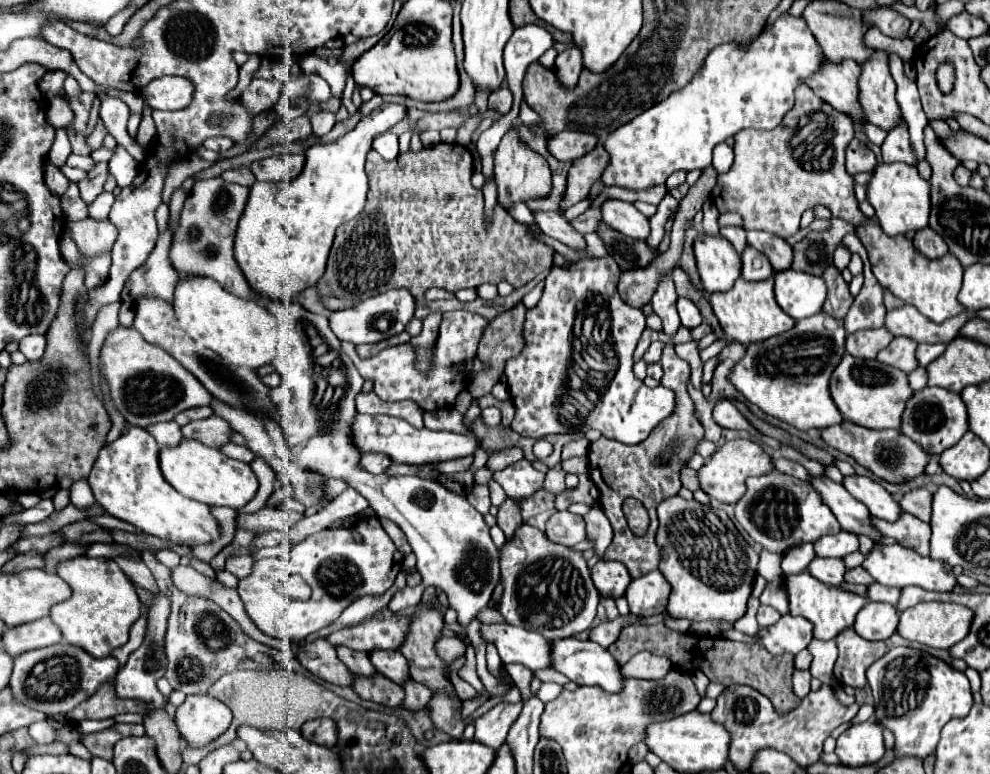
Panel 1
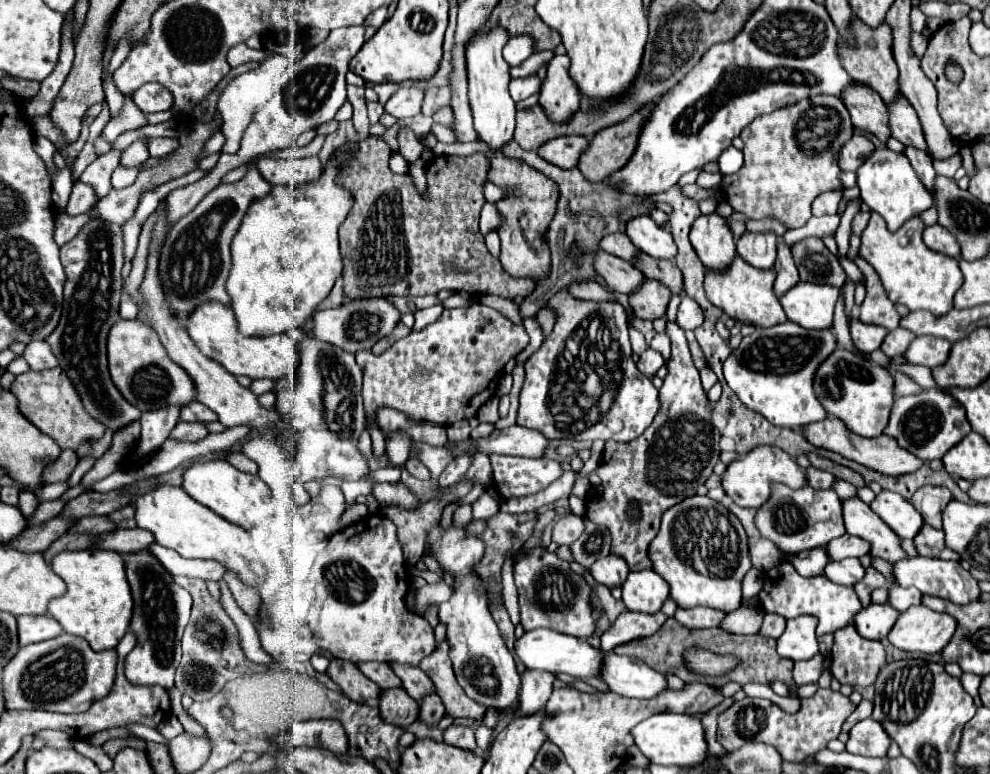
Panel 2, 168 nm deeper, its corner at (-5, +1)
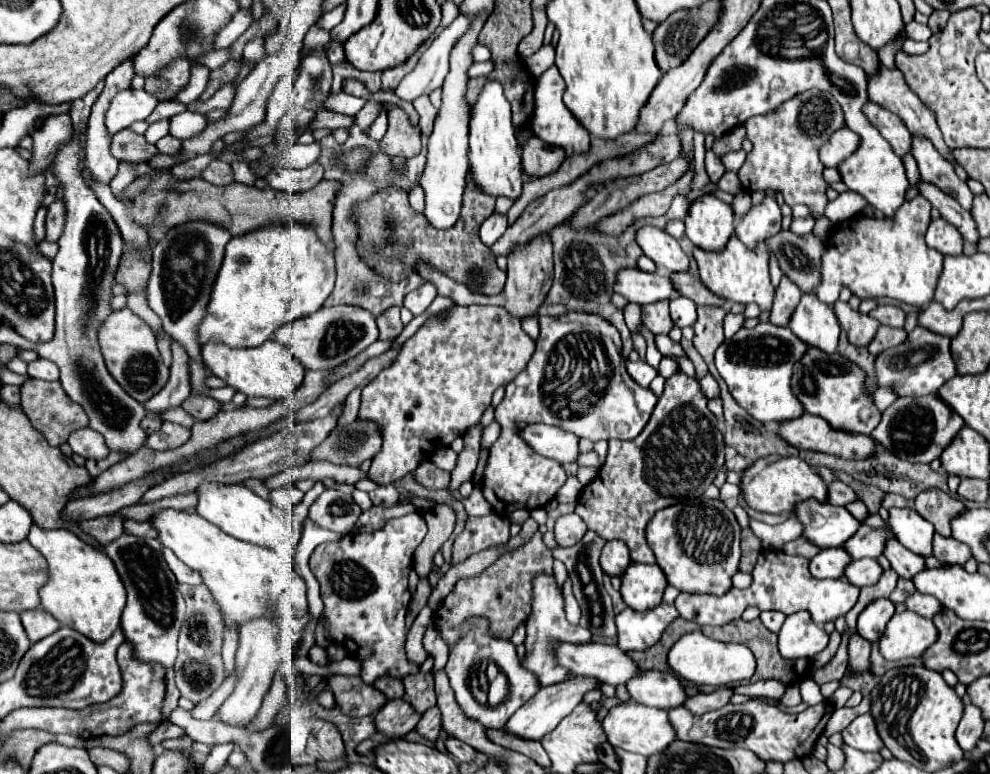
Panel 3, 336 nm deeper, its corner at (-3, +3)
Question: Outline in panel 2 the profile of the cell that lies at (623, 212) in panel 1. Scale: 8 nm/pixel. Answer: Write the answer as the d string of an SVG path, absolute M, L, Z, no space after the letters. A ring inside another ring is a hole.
M635 216L629 220L627 236L645 254L661 260L673 260L677 256L677 246L673 236L659 228L649 216Z

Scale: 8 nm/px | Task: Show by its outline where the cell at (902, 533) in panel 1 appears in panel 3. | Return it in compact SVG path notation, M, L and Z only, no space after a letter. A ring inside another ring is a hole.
M935 532L933 536L933 556L947 564L965 564L971 558L971 552L965 544L955 538L943 538Z

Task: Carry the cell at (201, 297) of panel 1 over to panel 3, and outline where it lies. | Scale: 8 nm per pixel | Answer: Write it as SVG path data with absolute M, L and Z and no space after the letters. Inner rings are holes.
M267 340L257 348L227 348L221 342L207 342L201 346L201 356L211 374L219 376L247 396L265 396L275 400L291 398L305 376L305 368L299 366L299 362L291 358L291 352L285 346L279 346L275 340Z

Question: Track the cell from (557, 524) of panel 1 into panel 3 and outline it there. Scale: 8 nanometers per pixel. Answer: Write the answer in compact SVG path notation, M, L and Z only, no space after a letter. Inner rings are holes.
M565 514L555 522L555 540L559 546L573 546L583 538L585 530L587 526L577 514Z

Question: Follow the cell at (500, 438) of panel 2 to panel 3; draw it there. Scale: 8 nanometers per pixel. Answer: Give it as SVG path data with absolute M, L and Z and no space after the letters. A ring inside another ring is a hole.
M529 424L519 430L523 442L527 442L537 454L553 458L561 464L575 462L577 458L577 442L575 434L569 434L557 426L549 424Z

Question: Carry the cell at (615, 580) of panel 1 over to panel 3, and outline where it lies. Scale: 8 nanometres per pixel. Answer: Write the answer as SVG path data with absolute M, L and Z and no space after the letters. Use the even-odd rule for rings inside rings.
M611 540L601 552L601 568L609 576L623 576L625 568L631 564L627 544L621 540Z

